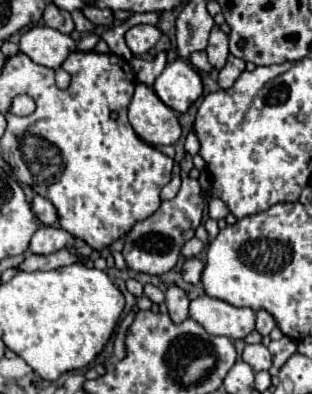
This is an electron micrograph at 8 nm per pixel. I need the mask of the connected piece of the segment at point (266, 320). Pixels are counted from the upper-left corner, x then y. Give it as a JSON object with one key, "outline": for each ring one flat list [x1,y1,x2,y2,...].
{"outline":[[259,310,259,312,257,312,255,330,257,330,261,336,269,336,269,332,271,332,275,326,277,326,277,324,275,324,275,318,273,318,269,312,265,312,265,310]]}

